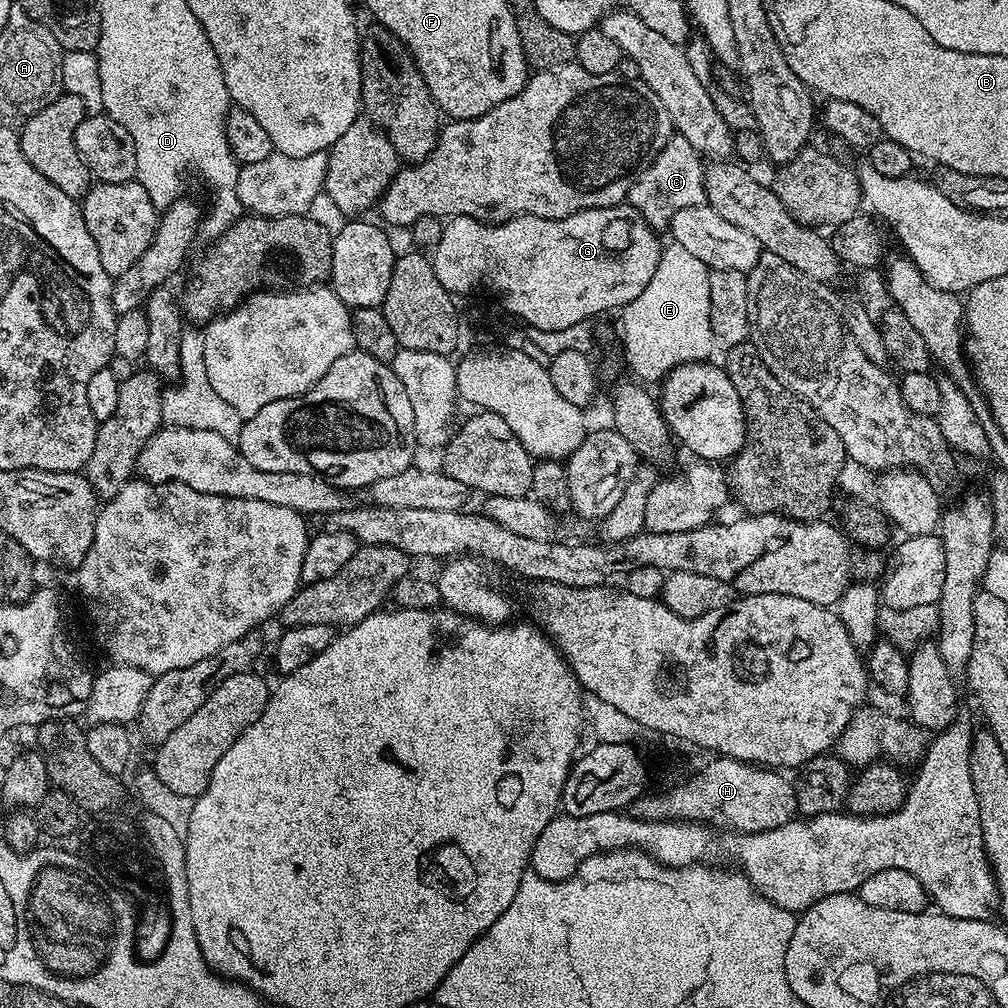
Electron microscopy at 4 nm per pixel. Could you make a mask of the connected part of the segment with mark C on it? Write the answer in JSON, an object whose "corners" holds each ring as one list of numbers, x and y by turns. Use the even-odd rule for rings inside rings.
{"corners":[[674,134,674,142,670,142,670,146,665,146,660,153,662,158,649,164,633,180,632,187,628,189,627,203,653,228,660,226,664,230,669,227,675,214,680,210,698,207,707,201,707,188,704,185,706,168,704,164,700,165,701,153,696,152,694,146,679,134],[676,142,682,142,684,146,676,148,674,152,672,146],[682,148,686,150,682,152]]}

